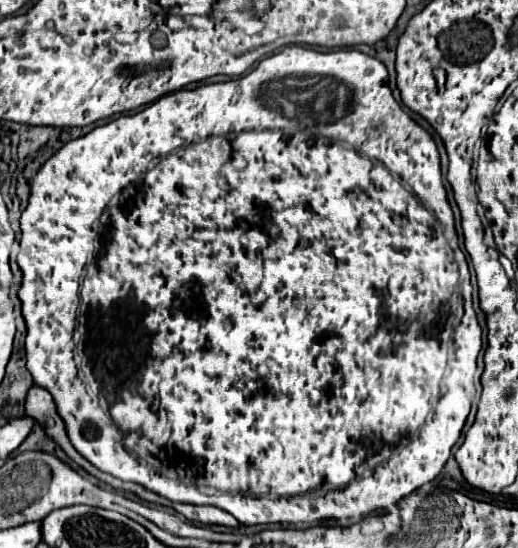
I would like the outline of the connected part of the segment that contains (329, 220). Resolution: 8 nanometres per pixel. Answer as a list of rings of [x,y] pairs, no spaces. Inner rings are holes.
[[[286,46],[284,50],[268,56],[266,60],[262,60],[254,70],[250,70],[244,78],[240,80],[228,80],[228,82],[212,82],[212,84],[202,84],[194,90],[180,90],[180,92],[172,92],[172,94],[166,94],[162,96],[160,100],[156,100],[154,104],[150,104],[148,108],[136,112],[136,114],[130,114],[130,116],[120,116],[104,126],[98,126],[94,128],[92,132],[88,132],[86,136],[82,138],[76,138],[76,140],[70,140],[64,148],[60,148],[36,174],[34,182],[32,182],[32,192],[30,192],[30,204],[28,208],[22,212],[22,218],[20,218],[20,228],[22,228],[22,240],[20,240],[20,254],[18,254],[18,266],[22,268],[24,272],[24,280],[22,280],[22,288],[18,290],[18,296],[22,300],[22,316],[26,320],[26,360],[28,360],[28,370],[34,378],[34,384],[46,388],[52,396],[54,396],[54,402],[58,406],[58,414],[62,416],[64,424],[66,424],[66,432],[70,436],[70,442],[74,444],[74,448],[84,456],[88,458],[94,466],[98,466],[100,470],[116,476],[116,478],[122,478],[122,480],[128,480],[128,482],[136,482],[136,484],[142,484],[146,486],[148,490],[172,500],[172,502],[184,502],[184,504],[202,504],[202,506],[216,506],[216,508],[222,508],[226,512],[230,512],[240,524],[278,524],[278,522],[286,522],[286,524],[312,524],[316,520],[324,520],[324,518],[336,518],[336,520],[342,520],[342,518],[350,518],[350,520],[362,520],[366,516],[375,514],[386,514],[396,507],[396,503],[400,498],[404,498],[406,494],[414,492],[434,480],[442,466],[446,464],[448,456],[450,456],[450,450],[452,446],[458,442],[460,434],[462,434],[462,428],[464,428],[464,422],[466,422],[466,416],[470,414],[470,404],[472,404],[472,388],[474,388],[474,372],[476,372],[476,356],[480,352],[480,336],[482,336],[482,328],[478,324],[478,316],[472,308],[472,285],[470,281],[470,272],[468,264],[466,264],[466,257],[459,247],[459,239],[454,228],[454,214],[452,214],[452,208],[448,204],[448,198],[446,198],[446,190],[444,190],[444,184],[442,184],[442,172],[440,172],[440,154],[436,150],[436,142],[434,138],[420,126],[416,124],[406,112],[404,108],[394,100],[392,96],[392,90],[388,88],[388,72],[386,72],[386,66],[374,58],[374,56],[368,56],[364,52],[358,52],[358,50],[336,50],[336,52],[316,52],[312,48],[304,48],[304,46]],[[342,142],[346,142],[344,146],[346,148],[352,148],[352,150],[334,150],[334,146],[342,146]],[[82,292],[90,292],[90,302],[86,302],[86,298],[82,298]],[[74,318],[76,318],[76,330],[78,330],[78,336],[80,342],[74,344],[72,340],[72,332],[74,332]],[[80,344],[80,350],[86,352],[88,356],[88,362],[90,362],[90,370],[96,378],[96,384],[98,384],[98,376],[100,376],[100,384],[98,384],[98,400],[92,402],[92,398],[88,396],[86,392],[86,386],[80,382],[78,374],[76,374],[76,364],[74,364],[74,350],[76,346]],[[402,354],[410,354],[408,358],[408,364],[400,364],[400,356]],[[156,372],[162,372],[164,376],[160,376],[162,382],[154,382],[152,384],[152,376],[156,376]],[[430,410],[434,412],[434,418],[430,422],[426,422]]]

